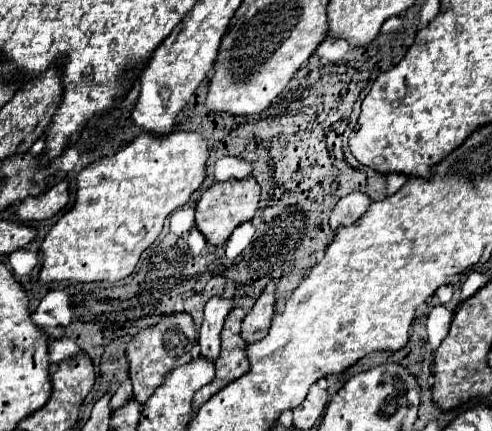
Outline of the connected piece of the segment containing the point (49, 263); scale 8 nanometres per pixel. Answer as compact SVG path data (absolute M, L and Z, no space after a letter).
M175 131L167 137L153 137L151 133L141 133L127 147L111 157L103 157L87 165L77 175L77 199L69 211L51 227L49 235L41 241L41 271L37 283L51 281L107 281L117 283L127 277L141 253L159 237L165 217L183 207L189 195L205 179L205 163L209 157L207 141L199 133Z

